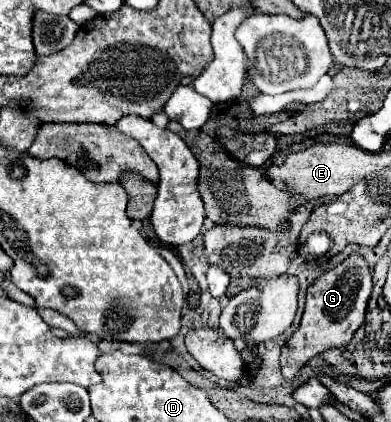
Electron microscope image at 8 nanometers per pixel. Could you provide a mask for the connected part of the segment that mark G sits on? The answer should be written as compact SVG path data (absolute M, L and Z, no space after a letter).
M350 255L344 263L334 267L332 271L324 273L308 287L306 307L300 321L300 327L290 337L290 341L282 347L280 365L282 375L290 381L298 375L298 371L316 355L332 349L332 347L346 347L358 327L364 323L366 305L372 293L372 279L370 267L362 255Z

